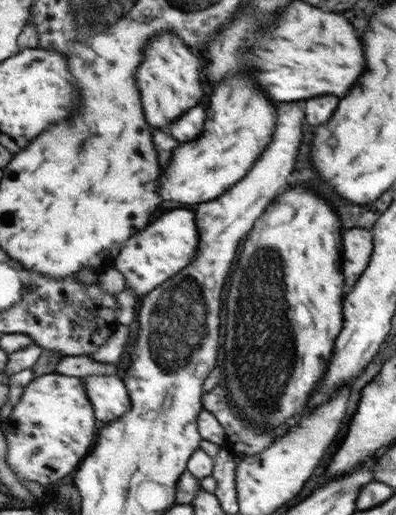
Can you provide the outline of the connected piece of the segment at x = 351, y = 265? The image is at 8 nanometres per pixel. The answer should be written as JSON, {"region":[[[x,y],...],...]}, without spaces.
{"region":[[[368,229],[346,231],[346,283],[356,285],[372,261],[373,234]]]}

